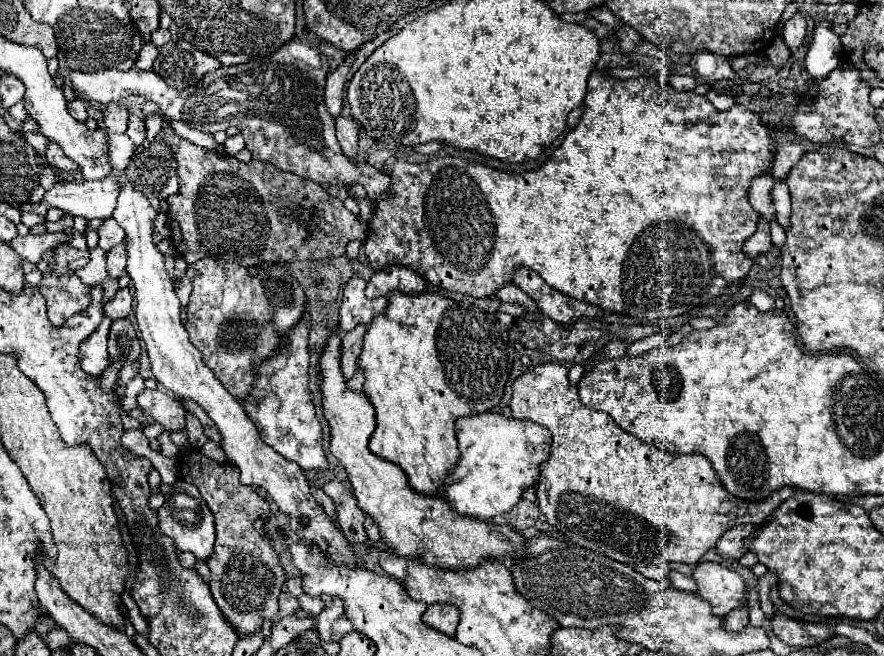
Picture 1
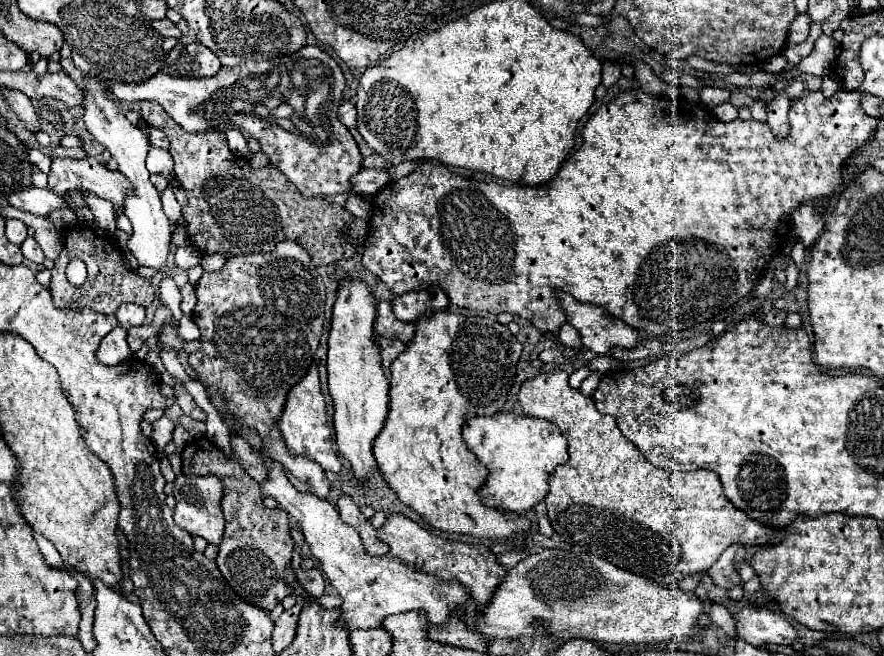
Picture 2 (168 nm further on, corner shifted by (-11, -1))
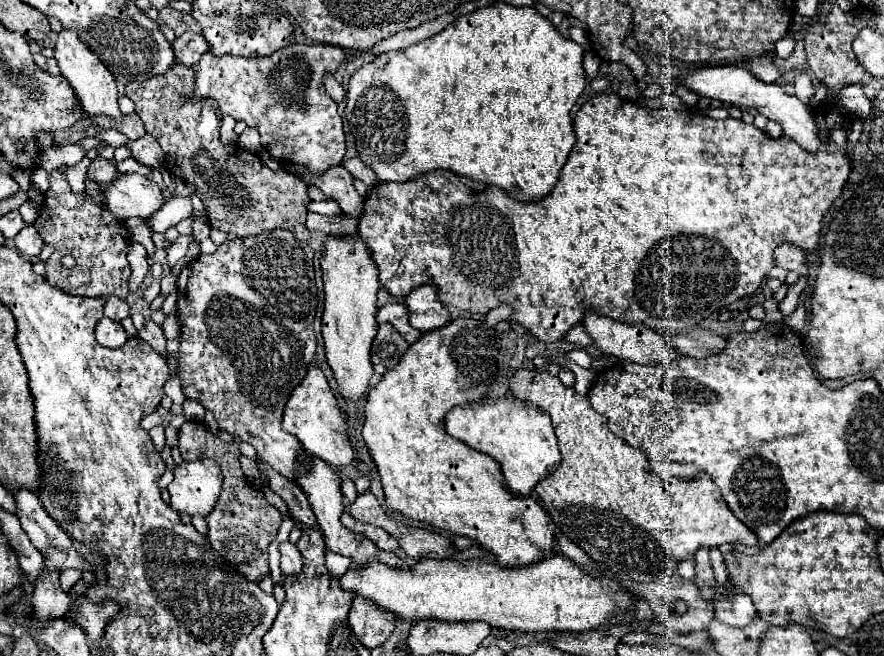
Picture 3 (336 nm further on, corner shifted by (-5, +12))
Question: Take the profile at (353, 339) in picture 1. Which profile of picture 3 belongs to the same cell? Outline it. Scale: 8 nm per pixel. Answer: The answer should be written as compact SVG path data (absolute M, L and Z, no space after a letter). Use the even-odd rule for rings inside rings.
M381 323L375 341L373 341L373 347L371 347L373 364L382 364L388 370L392 369L403 357L407 347L409 347L409 343L397 333L395 327L391 327L390 323Z

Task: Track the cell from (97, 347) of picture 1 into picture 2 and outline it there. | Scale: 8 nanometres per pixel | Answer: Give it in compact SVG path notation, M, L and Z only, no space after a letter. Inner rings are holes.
M117 326L115 330L111 330L99 344L99 350L97 350L97 358L107 364L107 366L113 366L113 364L121 364L123 360L127 360L131 356L131 350L127 346L127 330Z

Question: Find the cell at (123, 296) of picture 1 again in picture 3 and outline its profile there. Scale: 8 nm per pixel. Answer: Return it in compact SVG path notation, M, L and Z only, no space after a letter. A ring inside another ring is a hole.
M107 297L105 301L105 315L113 321L121 321L125 317L129 317L129 305L127 301L119 299L119 297Z

